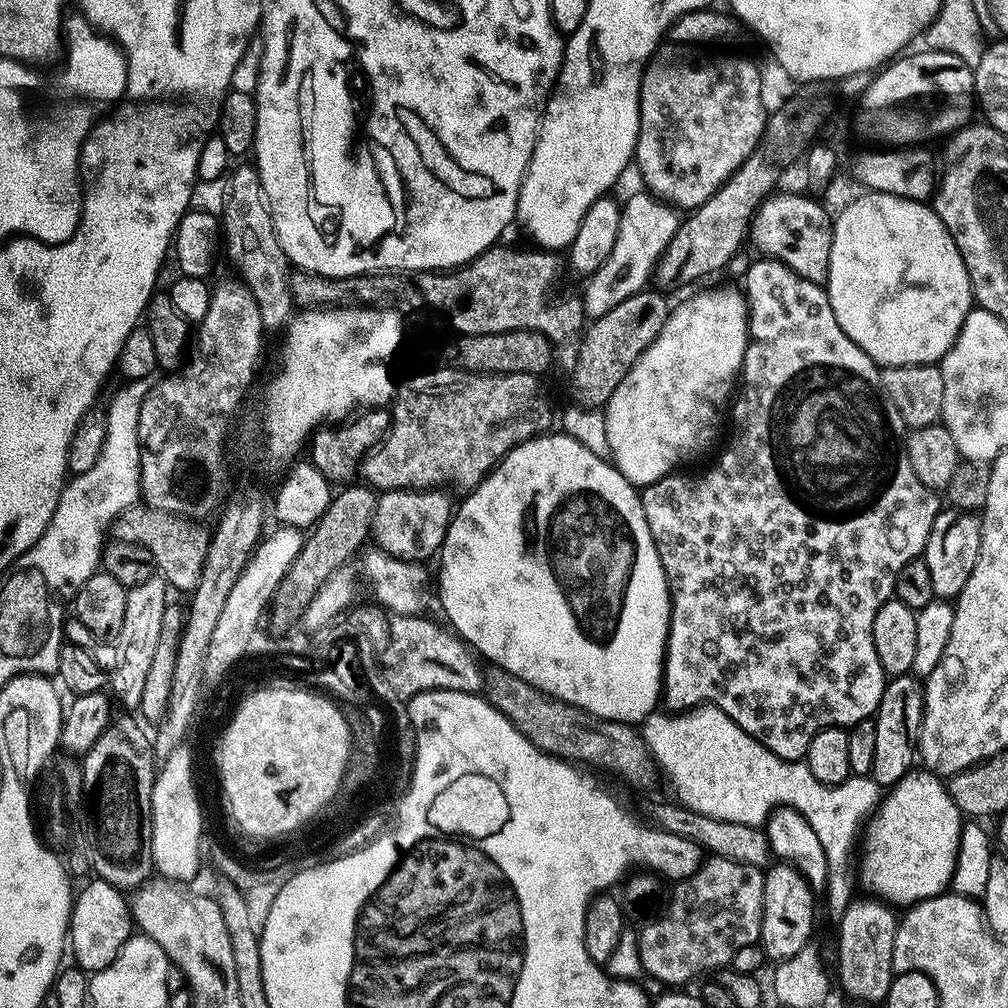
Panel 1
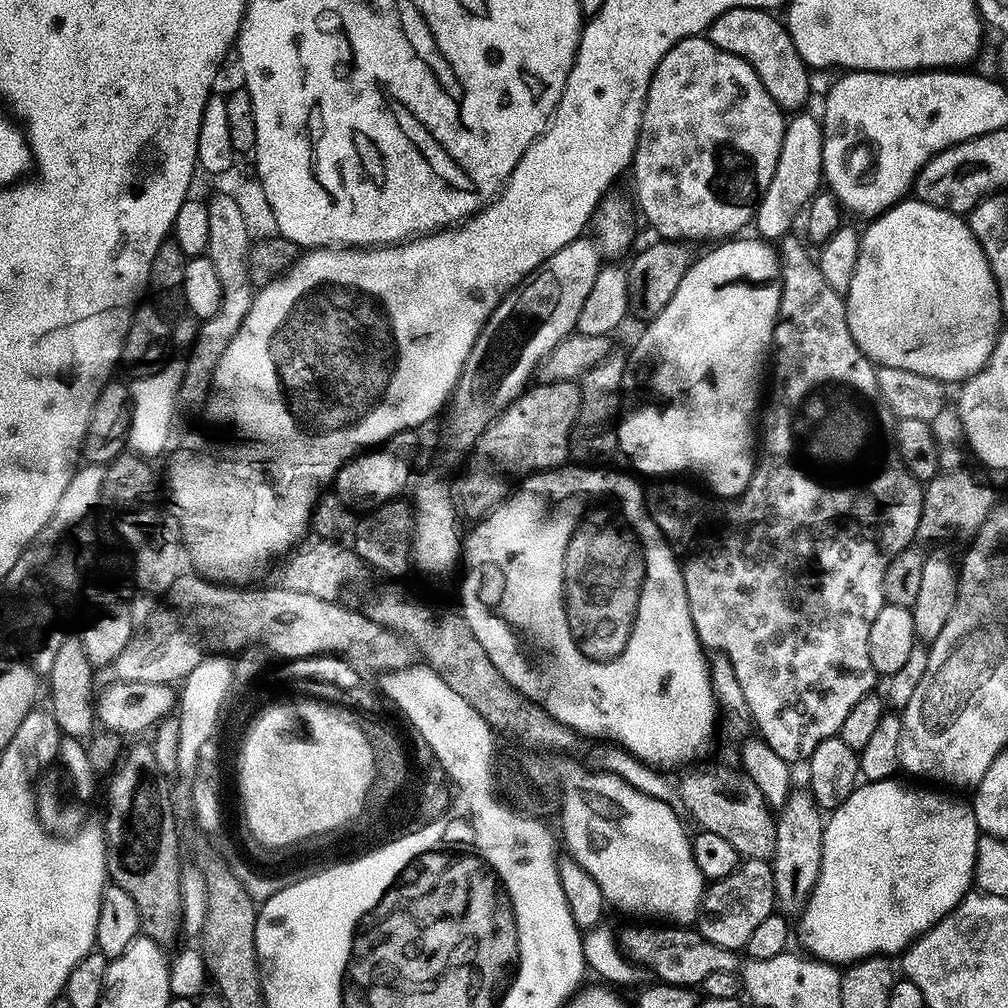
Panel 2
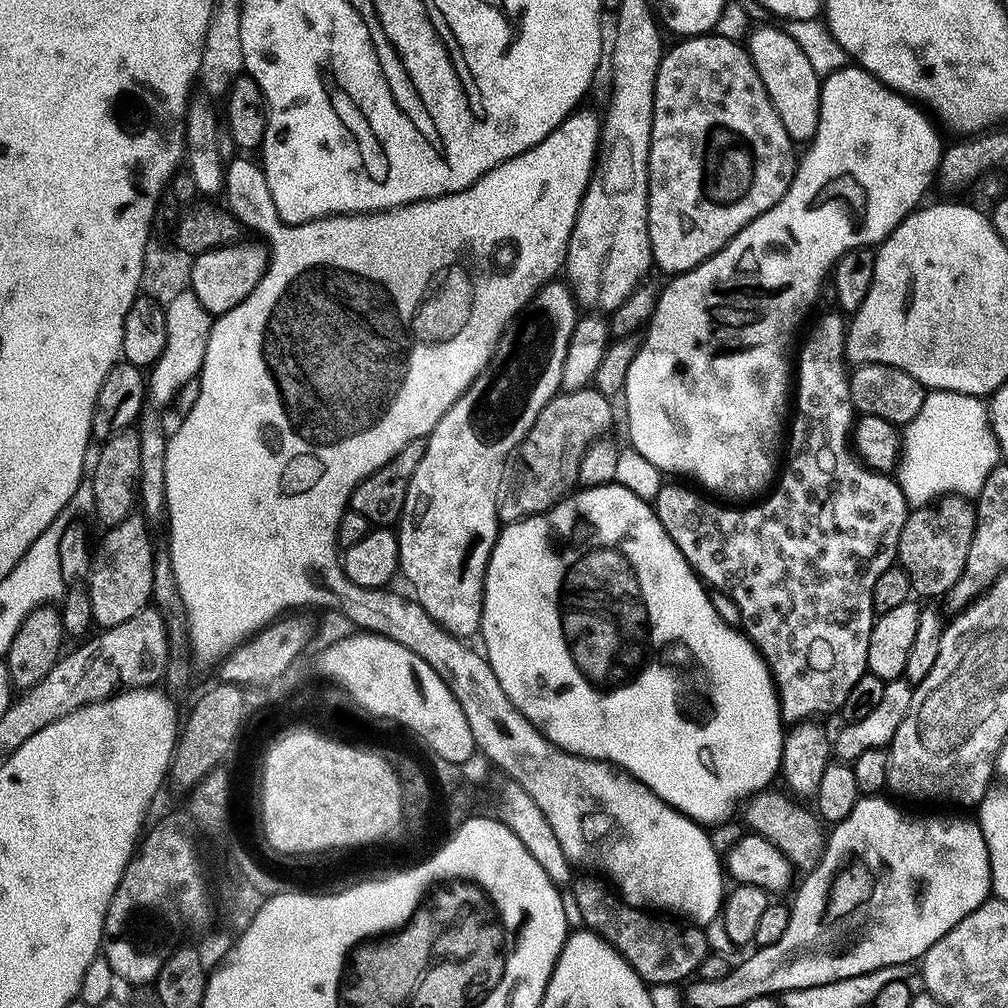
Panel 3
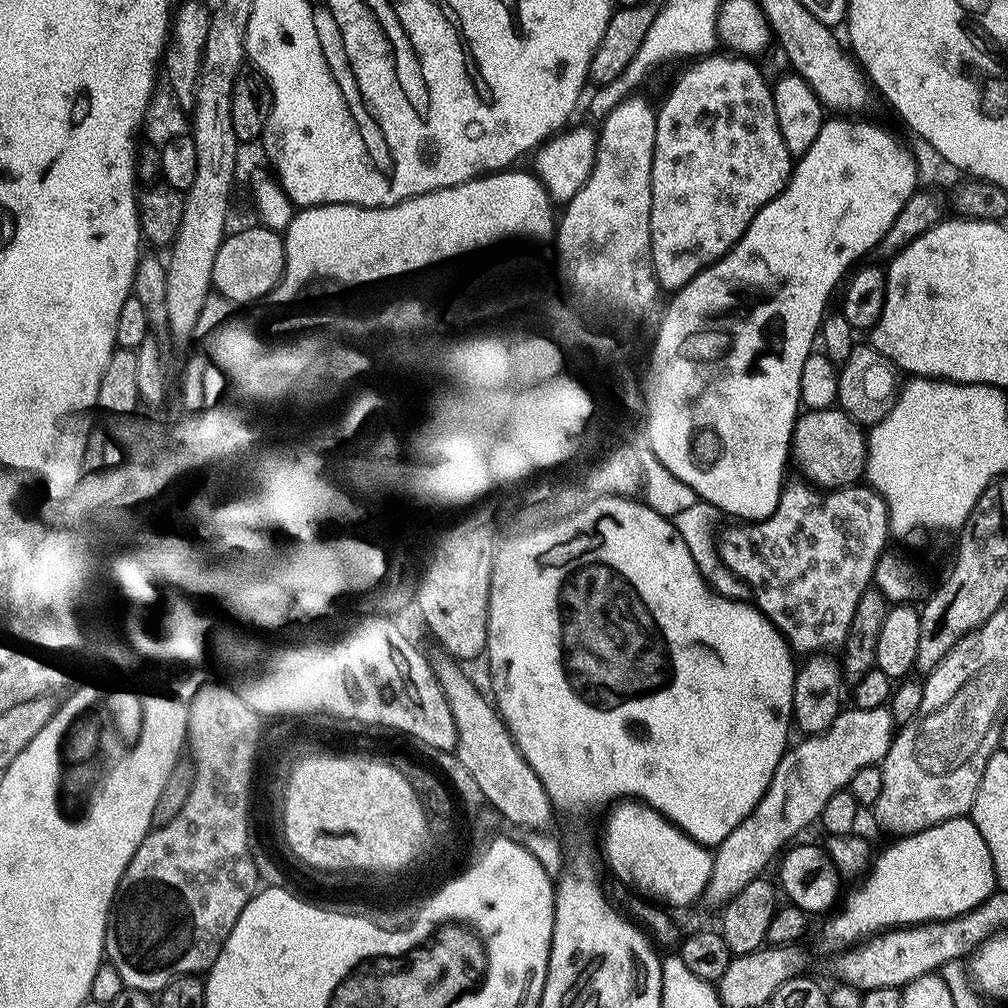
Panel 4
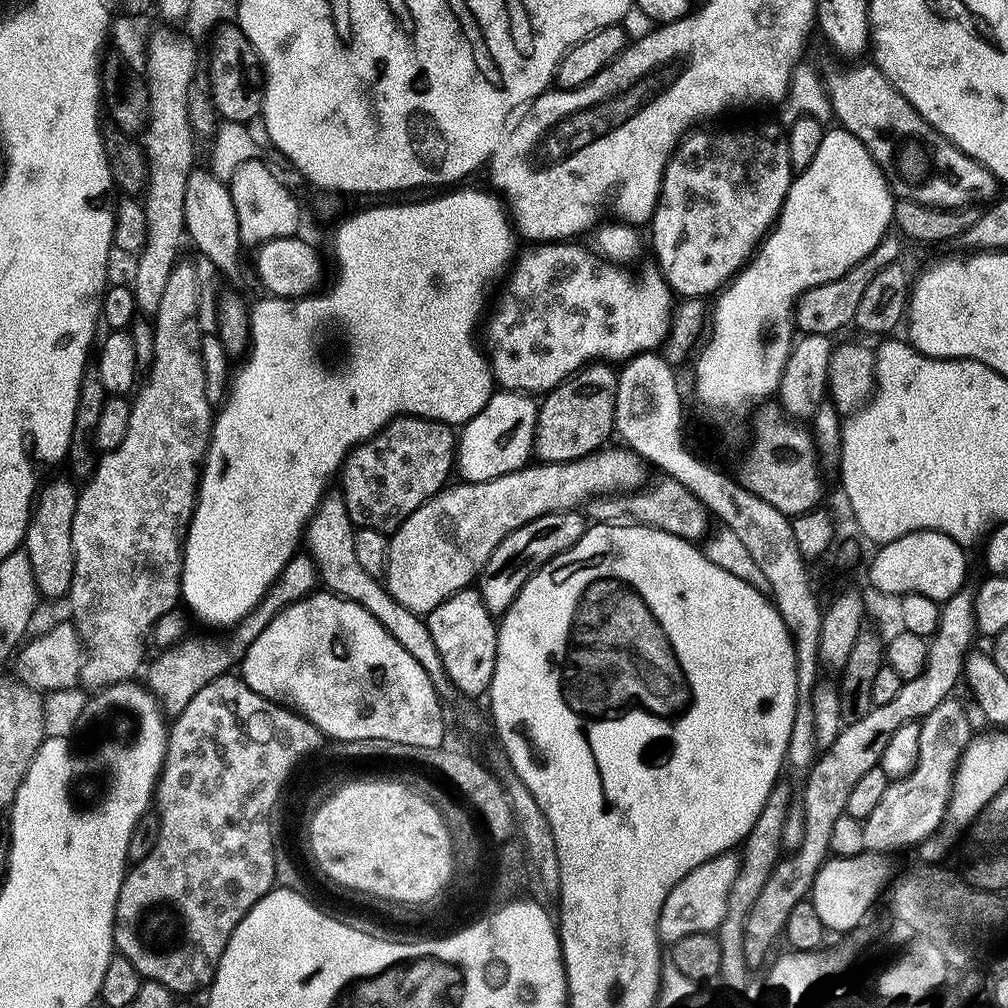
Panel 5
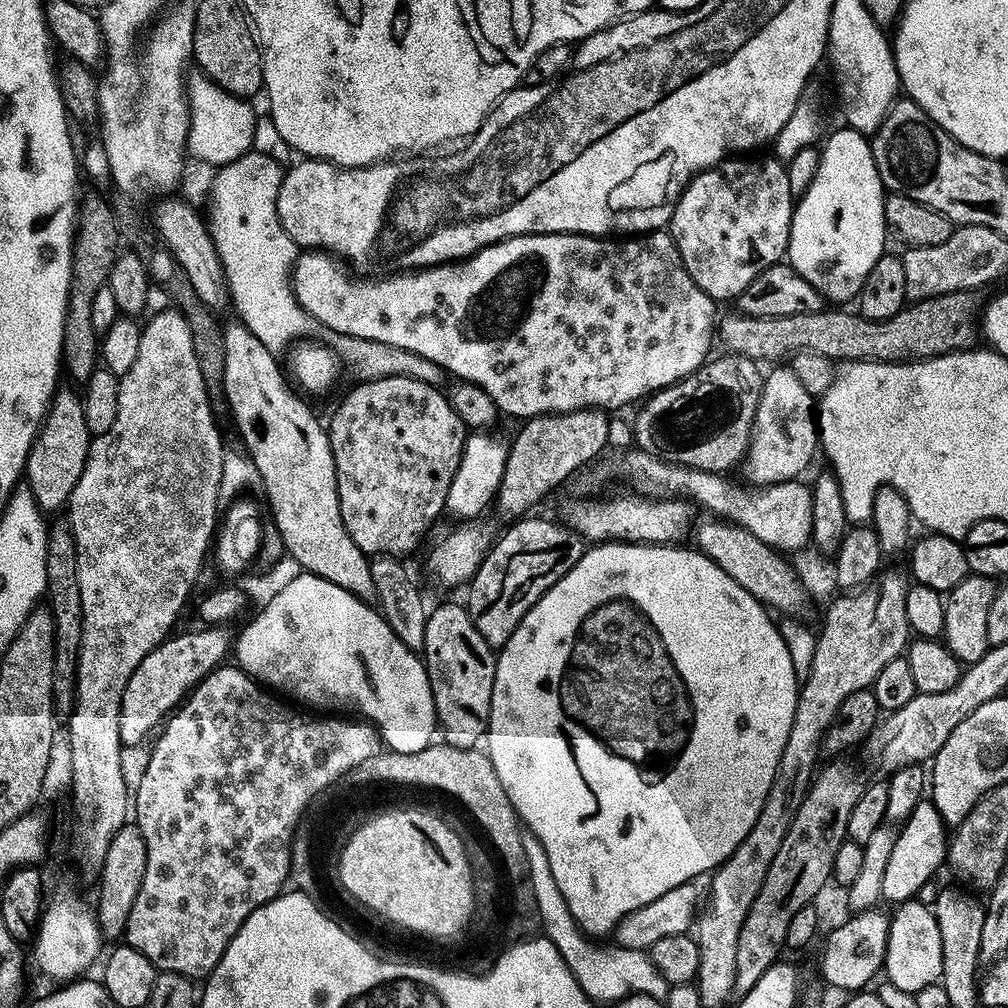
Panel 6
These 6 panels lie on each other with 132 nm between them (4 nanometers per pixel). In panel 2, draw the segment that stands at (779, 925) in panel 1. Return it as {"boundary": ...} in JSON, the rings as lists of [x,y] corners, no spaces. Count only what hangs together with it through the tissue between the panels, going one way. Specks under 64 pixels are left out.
{"boundary":[[[793,791],[787,803],[779,811],[776,827],[776,851],[771,853],[770,863],[774,874],[776,908],[784,914],[799,914],[812,893],[818,878],[822,858],[822,834],[826,823],[821,809],[807,791]]]}

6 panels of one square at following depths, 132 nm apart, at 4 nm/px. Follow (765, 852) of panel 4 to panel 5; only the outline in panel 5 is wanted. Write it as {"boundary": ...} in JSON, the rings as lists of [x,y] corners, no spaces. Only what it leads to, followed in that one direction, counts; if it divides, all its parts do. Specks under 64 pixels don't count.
{"boundary":[[[726,851],[702,862],[697,868],[686,873],[672,887],[660,911],[656,930],[661,941],[673,942],[695,932],[715,933],[726,912],[730,886],[734,886],[739,865],[739,855]]]}

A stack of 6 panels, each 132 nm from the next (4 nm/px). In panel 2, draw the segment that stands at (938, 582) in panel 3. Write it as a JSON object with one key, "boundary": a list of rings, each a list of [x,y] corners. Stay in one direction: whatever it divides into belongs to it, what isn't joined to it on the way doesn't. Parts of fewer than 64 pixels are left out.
{"boundary":[[[952,468],[937,473],[936,477],[925,483],[922,514],[916,531],[916,537],[921,543],[940,544],[954,539],[958,542],[970,542],[975,539],[995,508],[993,488],[976,473],[962,469]]]}

